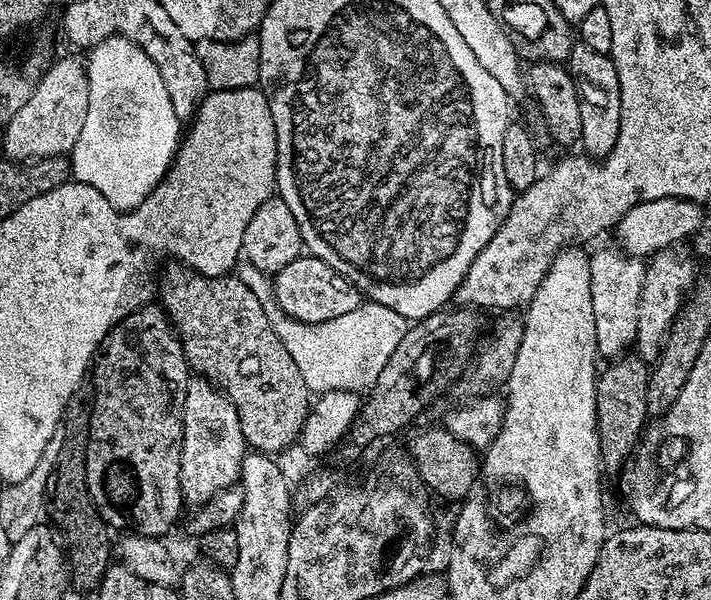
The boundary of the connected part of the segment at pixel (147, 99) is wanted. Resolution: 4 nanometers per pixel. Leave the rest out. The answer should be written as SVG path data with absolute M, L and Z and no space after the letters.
M117 34L92 45L86 67L86 122L70 153L70 176L75 183L94 186L120 212L131 212L168 173L182 139L182 121L174 114L158 66L125 36Z

